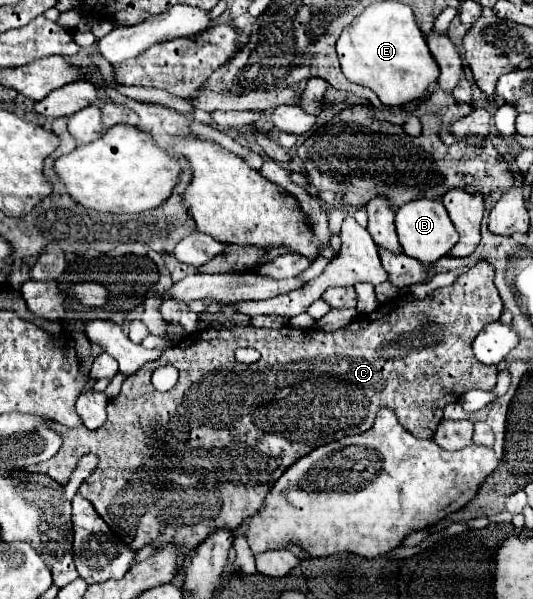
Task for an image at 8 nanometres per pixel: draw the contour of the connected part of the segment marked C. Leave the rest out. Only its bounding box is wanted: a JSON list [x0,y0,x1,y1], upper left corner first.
[26,262,502,568]

